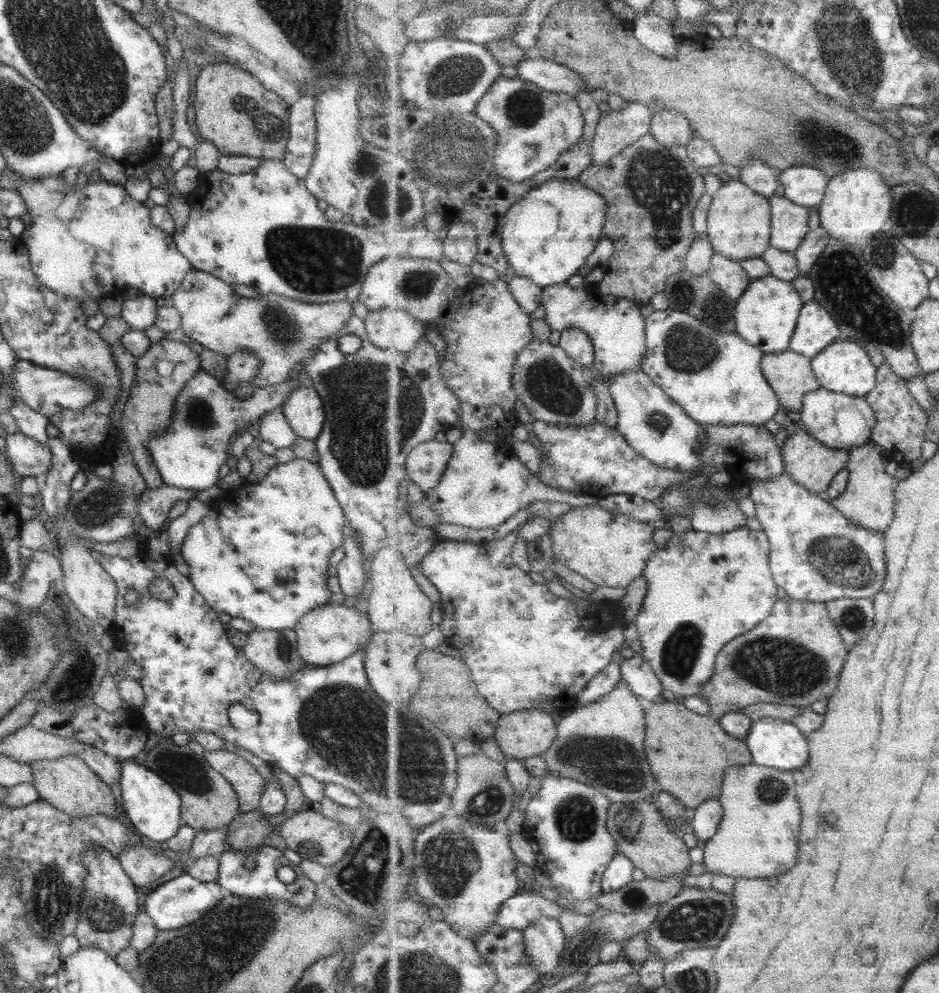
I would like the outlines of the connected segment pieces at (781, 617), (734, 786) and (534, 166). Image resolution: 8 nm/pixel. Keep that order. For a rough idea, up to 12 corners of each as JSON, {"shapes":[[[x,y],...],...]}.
{"shapes":[[[786,596],[726,644],[700,694],[717,720],[807,707],[849,654],[826,603]],[[726,770],[708,872],[779,876],[797,864],[793,774]],[[500,76],[475,112],[524,182],[585,134],[574,96]]]}

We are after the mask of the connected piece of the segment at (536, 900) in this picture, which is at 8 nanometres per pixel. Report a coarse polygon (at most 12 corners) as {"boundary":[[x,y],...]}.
{"boundary":[[519,892],[502,904],[497,922],[524,931],[564,907],[539,892]]}

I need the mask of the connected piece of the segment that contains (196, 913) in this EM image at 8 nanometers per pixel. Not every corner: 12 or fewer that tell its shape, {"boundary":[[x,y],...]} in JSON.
{"boundary":[[184,871],[146,895],[156,929],[195,922],[225,892]]}

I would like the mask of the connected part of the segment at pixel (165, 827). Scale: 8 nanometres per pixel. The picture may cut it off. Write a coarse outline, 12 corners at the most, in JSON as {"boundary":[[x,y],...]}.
{"boundary":[[126,759],[118,782],[130,827],[163,845],[181,825],[180,798]]}

